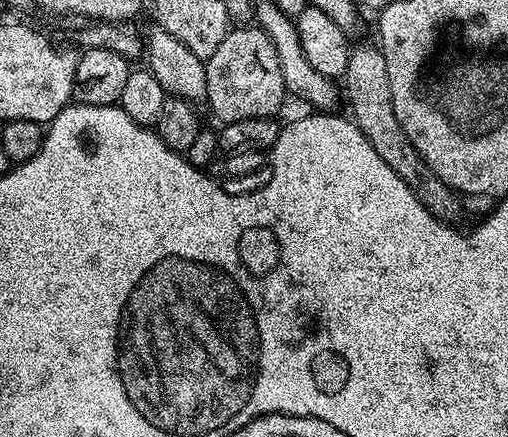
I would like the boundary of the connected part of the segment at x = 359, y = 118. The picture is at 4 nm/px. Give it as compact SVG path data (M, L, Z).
M356 42L352 46L349 65L341 76L341 83L345 88L345 103L347 99L351 106L350 118L361 129L369 145L377 149L381 161L385 161L385 165L389 165L389 169L393 169L397 177L401 177L401 181L405 181L405 185L413 189L417 201L421 201L421 205L425 205L425 209L429 209L429 213L433 213L441 222L454 224L459 221L455 219L463 215L464 200L449 185L445 185L445 181L441 181L441 177L437 177L433 169L429 169L421 153L413 149L413 141L405 137L405 129L401 121L397 121L397 113L393 113L393 93L389 93L389 69L385 69L385 57L382 50L374 42L371 43Z

